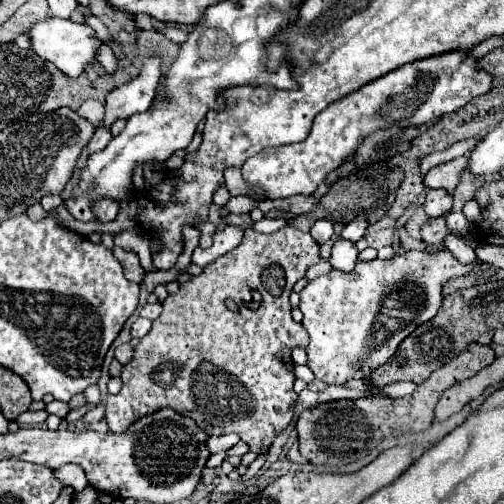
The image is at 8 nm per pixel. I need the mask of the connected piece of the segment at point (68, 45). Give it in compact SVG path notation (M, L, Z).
M46 18L42 22L36 22L30 28L30 40L32 40L32 50L40 58L56 64L56 68L62 74L72 76L72 78L82 74L84 68L96 60L98 48L102 44L102 40L96 38L94 30L88 24L76 24L72 20L54 20L54 18Z

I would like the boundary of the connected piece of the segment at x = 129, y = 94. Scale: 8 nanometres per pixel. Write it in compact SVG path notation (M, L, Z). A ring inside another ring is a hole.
M158 56L146 58L138 78L108 94L104 102L106 112L100 124L104 128L110 128L120 118L128 120L138 112L146 112L156 96L158 80L160 80L160 58Z

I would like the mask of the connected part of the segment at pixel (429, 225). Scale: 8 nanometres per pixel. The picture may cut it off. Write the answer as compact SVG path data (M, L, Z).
M438 216L438 218L428 218L426 224L420 228L422 232L422 240L426 244L442 244L442 240L448 234L446 228L446 216Z

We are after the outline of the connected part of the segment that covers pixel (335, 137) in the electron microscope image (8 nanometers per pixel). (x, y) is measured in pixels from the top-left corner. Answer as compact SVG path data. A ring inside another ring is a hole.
M448 52L432 58L406 64L366 86L352 92L346 100L338 100L322 110L306 140L298 144L266 148L242 166L244 180L254 188L262 190L266 198L288 198L296 194L314 194L320 182L336 170L350 152L358 148L364 136L378 128L400 126L422 126L436 118L450 114L466 106L472 98L486 94L492 88L492 76L484 70L476 70L476 60L468 52Z

